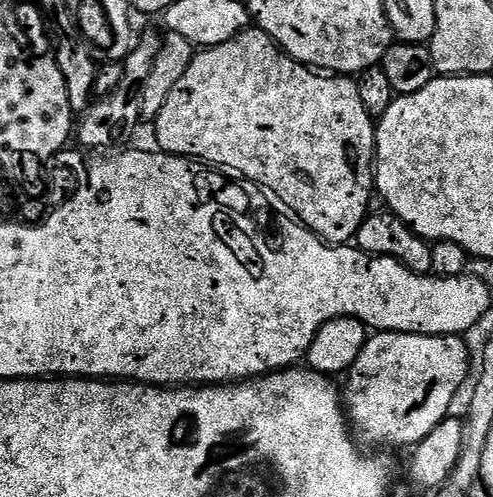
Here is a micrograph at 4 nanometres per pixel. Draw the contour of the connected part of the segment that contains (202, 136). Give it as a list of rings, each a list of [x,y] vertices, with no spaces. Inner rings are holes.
[[[256,28],[244,30],[242,34],[223,44],[194,53],[191,68],[187,68],[187,72],[183,72],[179,84],[175,84],[175,88],[171,88],[171,96],[167,96],[167,104],[163,104],[163,108],[159,112],[155,129],[157,129],[156,149],[160,153],[192,158],[214,168],[232,172],[236,177],[243,178],[247,182],[253,182],[265,191],[274,207],[288,212],[326,244],[352,243],[356,239],[358,228],[364,224],[370,213],[369,197],[374,197],[375,194],[377,136],[374,119],[370,118],[367,108],[363,108],[363,100],[359,100],[359,88],[356,81],[349,76],[326,76],[324,73],[304,66],[302,62],[297,62],[289,57],[277,43],[271,40],[271,36],[267,36],[267,32],[262,30]]]

